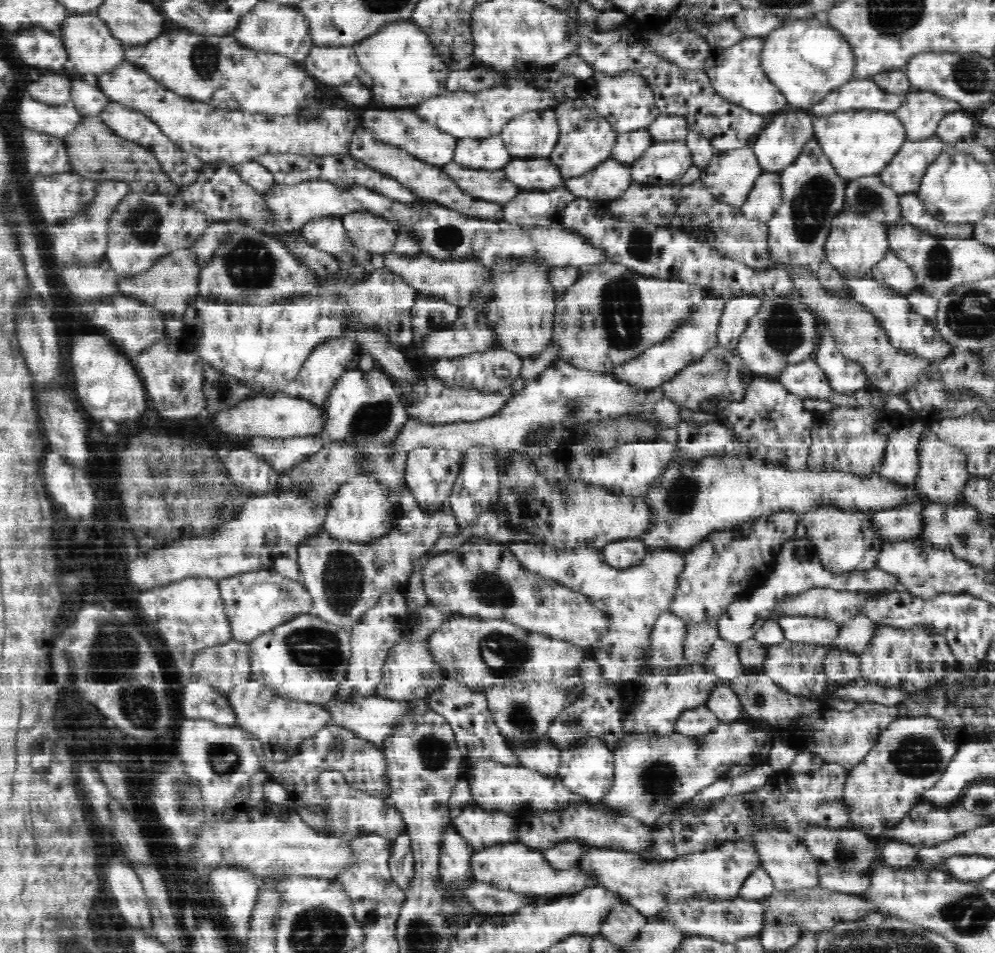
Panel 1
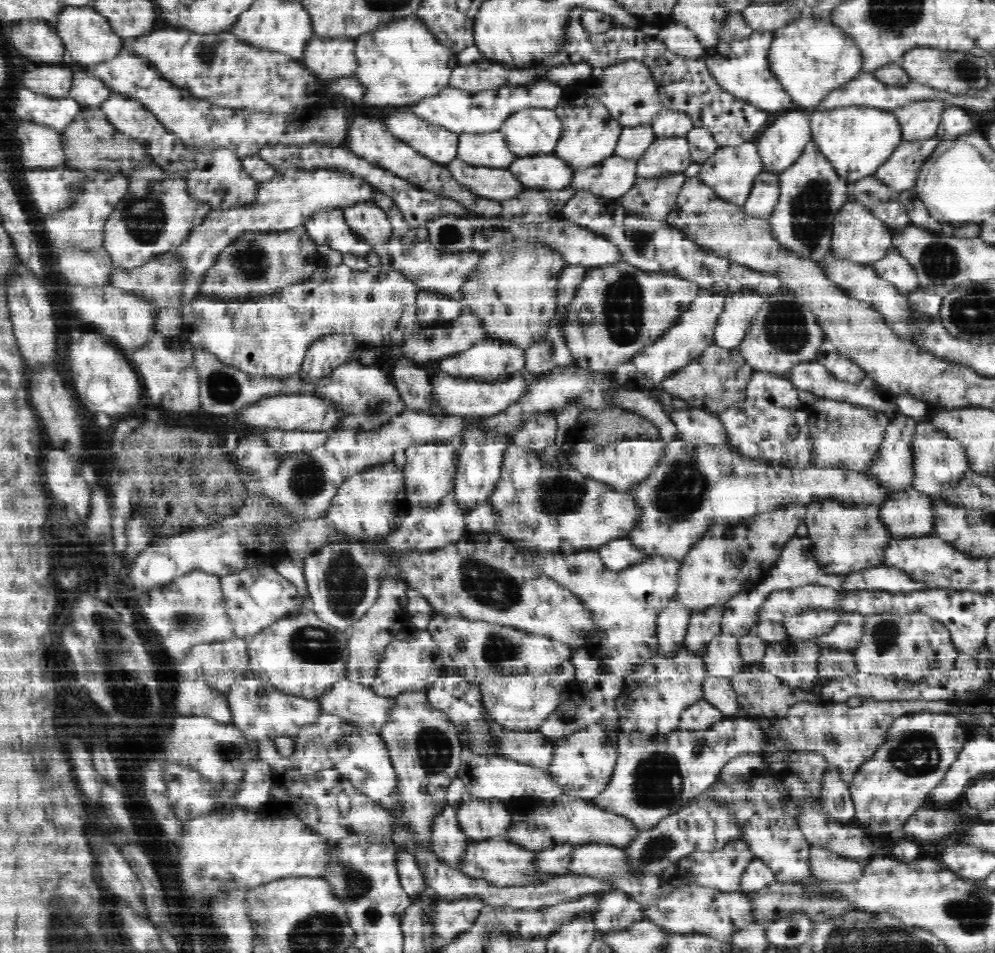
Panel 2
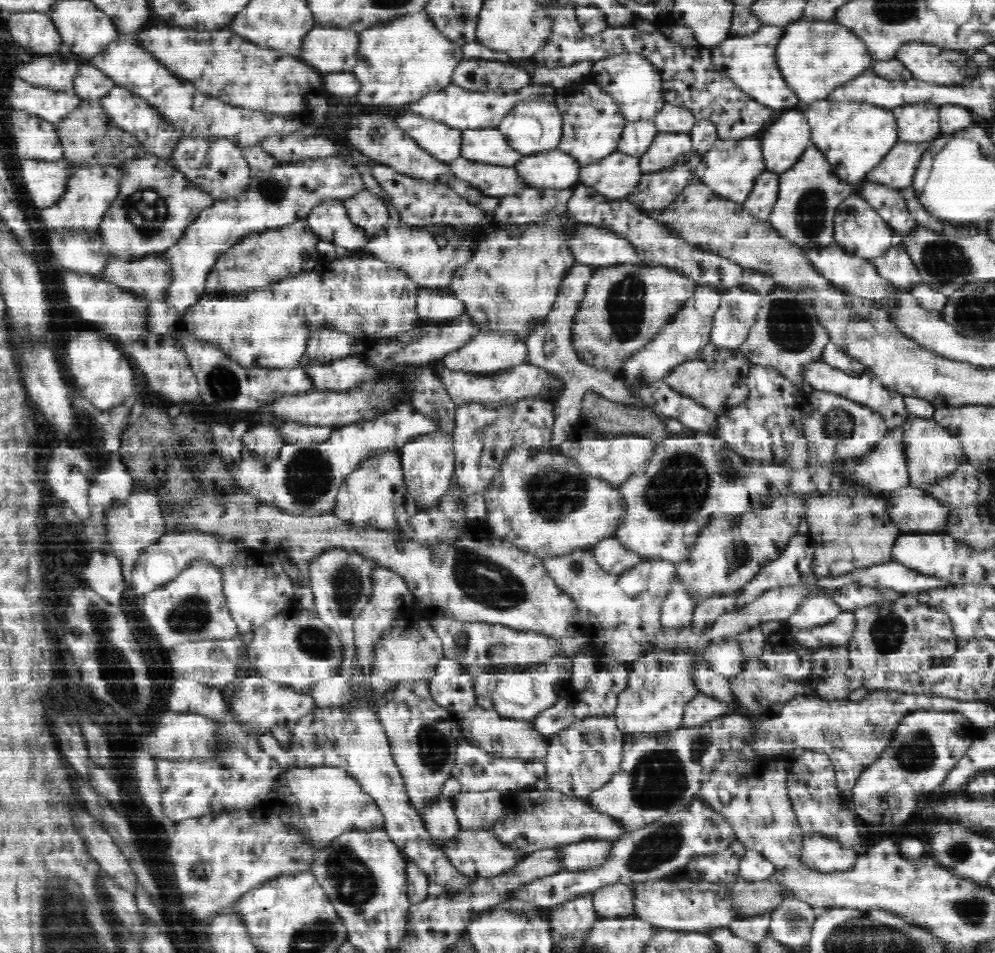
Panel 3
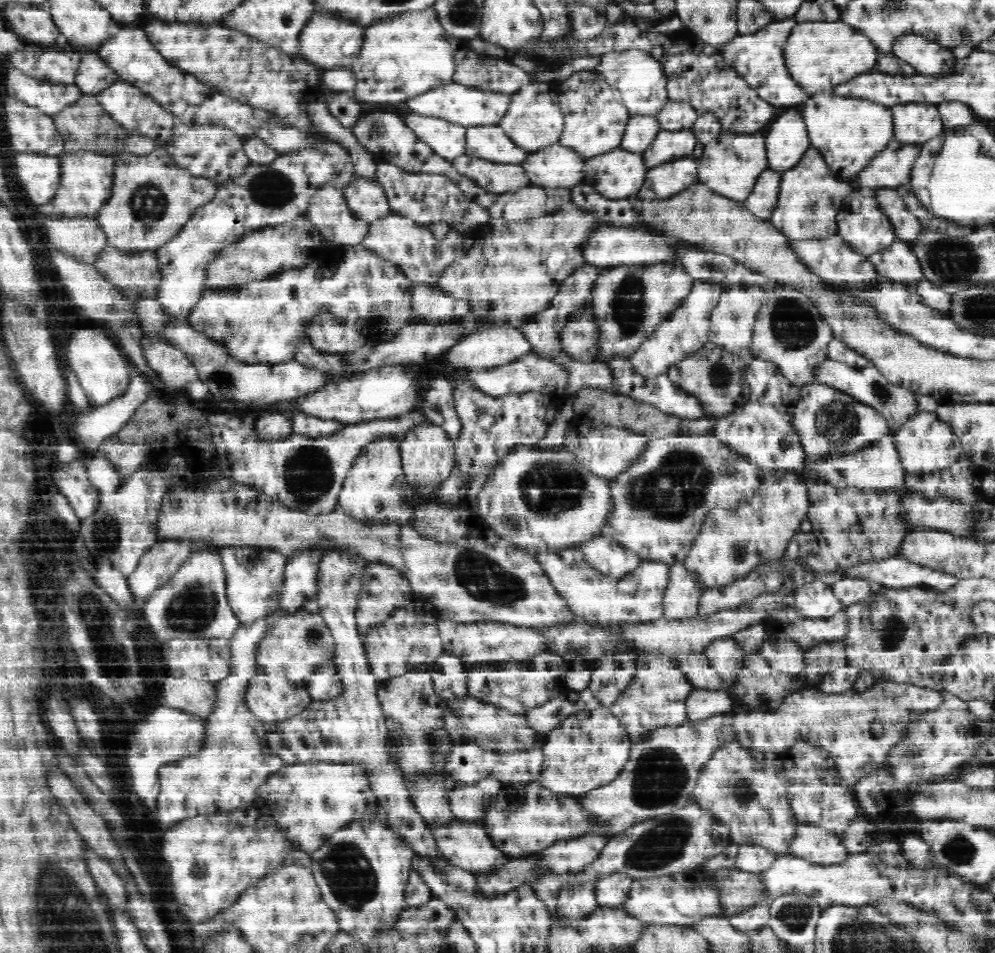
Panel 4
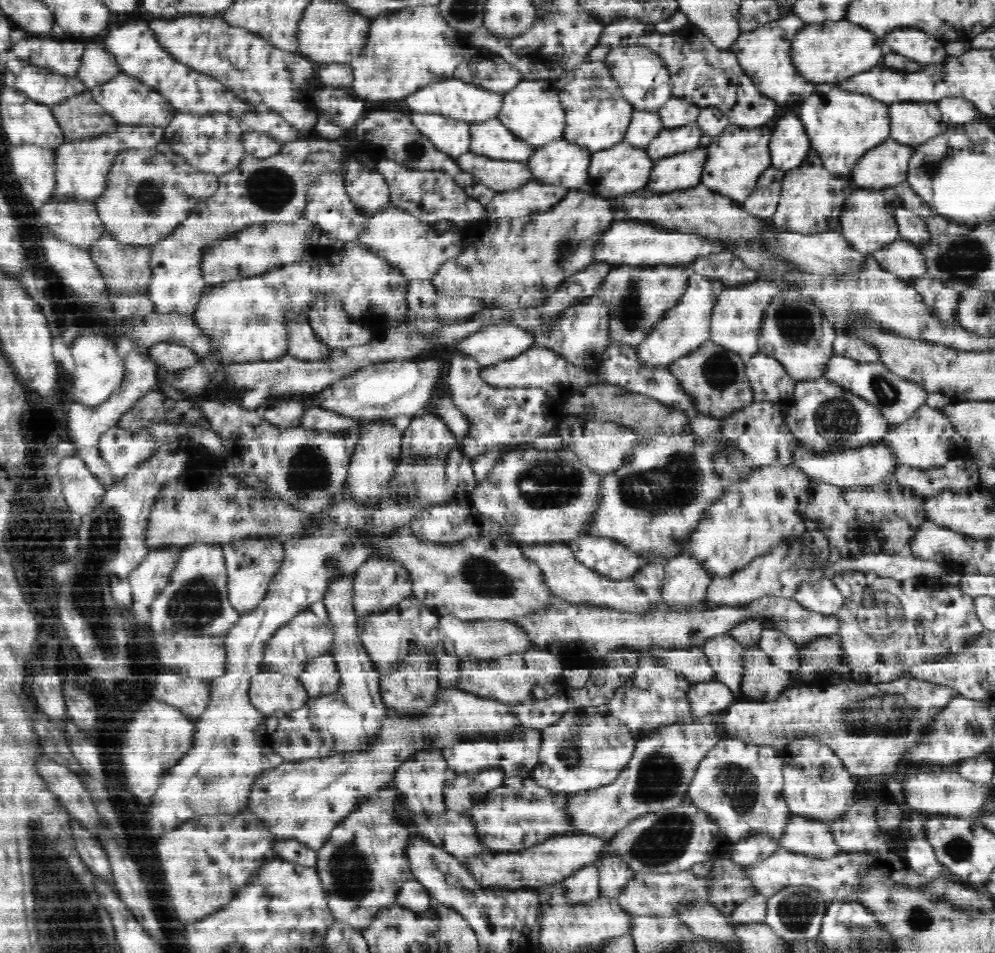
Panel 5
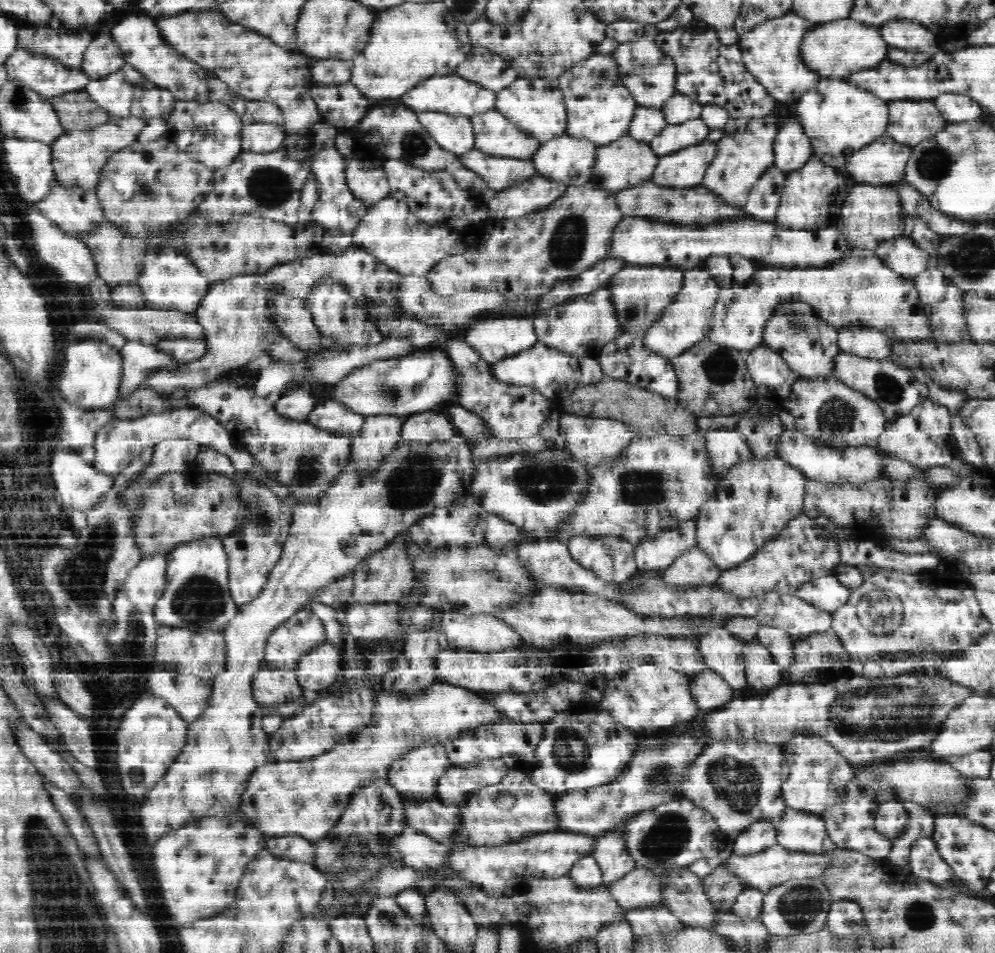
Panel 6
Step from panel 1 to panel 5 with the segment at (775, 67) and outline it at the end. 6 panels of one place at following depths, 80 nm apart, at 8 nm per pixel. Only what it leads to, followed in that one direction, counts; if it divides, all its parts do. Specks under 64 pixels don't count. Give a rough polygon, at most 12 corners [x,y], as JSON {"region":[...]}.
{"region":[[844,18],[794,37],[798,74],[839,84],[879,66],[886,47]]}

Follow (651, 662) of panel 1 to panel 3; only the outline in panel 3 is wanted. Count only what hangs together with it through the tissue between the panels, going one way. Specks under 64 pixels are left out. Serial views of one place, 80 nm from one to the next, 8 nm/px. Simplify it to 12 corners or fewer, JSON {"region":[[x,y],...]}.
{"region":[[676,574],[664,600],[664,630],[691,626],[696,603]]}

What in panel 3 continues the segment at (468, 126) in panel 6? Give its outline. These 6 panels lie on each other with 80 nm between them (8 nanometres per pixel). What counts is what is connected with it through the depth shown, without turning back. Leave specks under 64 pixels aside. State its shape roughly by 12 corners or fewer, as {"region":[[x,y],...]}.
{"region":[[418,114],[397,126],[440,162],[460,157],[463,130]]}

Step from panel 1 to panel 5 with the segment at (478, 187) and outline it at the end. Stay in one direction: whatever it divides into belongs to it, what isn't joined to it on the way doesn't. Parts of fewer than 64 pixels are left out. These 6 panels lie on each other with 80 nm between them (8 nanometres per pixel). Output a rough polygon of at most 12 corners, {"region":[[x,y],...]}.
{"region":[[457,156],[461,170],[497,193],[533,178],[526,162]]}

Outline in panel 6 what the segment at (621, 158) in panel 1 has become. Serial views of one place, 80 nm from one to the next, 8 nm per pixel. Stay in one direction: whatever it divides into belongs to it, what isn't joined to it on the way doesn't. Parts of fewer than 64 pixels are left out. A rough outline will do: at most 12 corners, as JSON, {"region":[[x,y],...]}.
{"region":[[640,106],[628,132],[649,143],[667,125],[660,107]]}

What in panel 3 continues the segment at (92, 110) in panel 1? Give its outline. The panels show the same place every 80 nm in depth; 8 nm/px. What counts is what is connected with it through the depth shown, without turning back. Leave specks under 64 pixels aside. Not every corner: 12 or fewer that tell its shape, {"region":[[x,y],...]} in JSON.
{"region":[[82,61],[72,89],[82,101],[104,98],[113,79]]}

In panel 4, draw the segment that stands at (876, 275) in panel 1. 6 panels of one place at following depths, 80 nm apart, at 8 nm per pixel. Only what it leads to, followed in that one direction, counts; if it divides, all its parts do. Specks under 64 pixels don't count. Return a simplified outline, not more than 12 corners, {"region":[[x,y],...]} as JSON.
{"region":[[897,239],[868,259],[894,282],[924,279],[920,259]]}

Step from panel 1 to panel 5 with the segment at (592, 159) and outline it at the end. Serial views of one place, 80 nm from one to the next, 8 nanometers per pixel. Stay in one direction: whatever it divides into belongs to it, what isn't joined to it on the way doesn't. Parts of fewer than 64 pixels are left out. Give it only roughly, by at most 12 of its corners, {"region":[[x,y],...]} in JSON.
{"region":[[608,63],[556,79],[562,136],[593,154],[623,141],[635,111]]}

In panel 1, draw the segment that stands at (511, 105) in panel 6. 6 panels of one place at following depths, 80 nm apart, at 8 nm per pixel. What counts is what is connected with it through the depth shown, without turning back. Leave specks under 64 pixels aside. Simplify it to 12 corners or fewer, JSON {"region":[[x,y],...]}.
{"region":[[555,110],[510,119],[512,158],[549,158],[560,136]]}

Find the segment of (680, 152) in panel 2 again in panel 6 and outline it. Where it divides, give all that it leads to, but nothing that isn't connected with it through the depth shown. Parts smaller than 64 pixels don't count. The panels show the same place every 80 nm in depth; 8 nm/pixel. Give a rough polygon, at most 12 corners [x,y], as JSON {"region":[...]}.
{"region":[[705,120],[670,124],[649,145],[666,156],[706,140]]}

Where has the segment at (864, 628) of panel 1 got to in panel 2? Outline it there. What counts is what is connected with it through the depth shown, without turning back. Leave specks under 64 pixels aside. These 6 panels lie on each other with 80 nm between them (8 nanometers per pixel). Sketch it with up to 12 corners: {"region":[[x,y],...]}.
{"region":[[843,611],[832,632],[818,638],[822,648],[856,650],[862,614]]}

